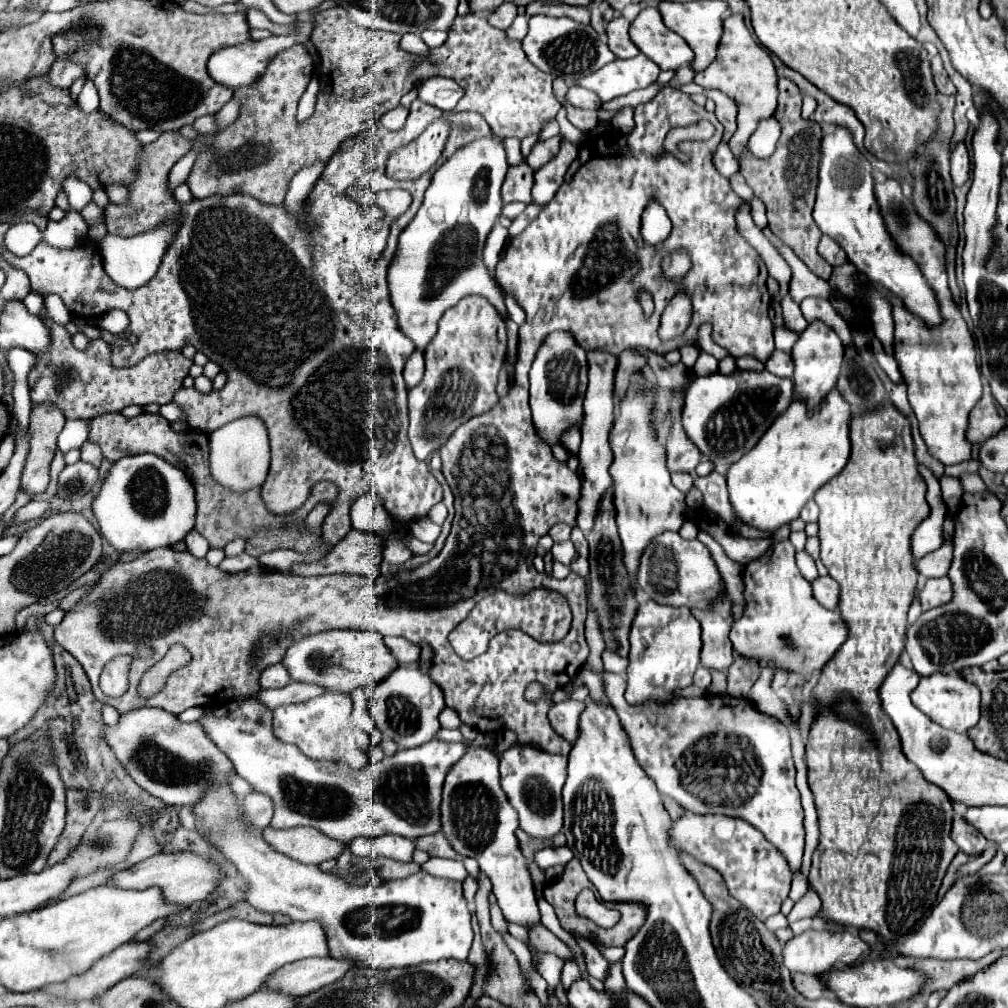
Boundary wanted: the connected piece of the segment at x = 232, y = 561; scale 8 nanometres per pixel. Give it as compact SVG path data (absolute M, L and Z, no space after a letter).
M244 552L240 556L226 556L220 564L220 568L226 572L244 572L244 570L252 570L254 566L258 566L258 560Z

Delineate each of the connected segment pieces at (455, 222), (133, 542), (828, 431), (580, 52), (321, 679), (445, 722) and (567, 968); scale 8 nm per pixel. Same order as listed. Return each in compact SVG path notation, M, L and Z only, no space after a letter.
M498 136L474 140L460 148L438 168L418 214L400 234L394 260L388 268L388 290L398 326L404 336L414 340L416 350L428 346L436 336L440 316L466 294L488 298L508 318L504 294L482 260L486 236L502 214L500 186L506 170L506 152Z
M136 454L114 462L98 498L92 502L102 536L118 550L154 550L172 546L194 528L196 500L188 476L156 454Z
M832 390L816 408L814 416L808 418L806 404L794 400L766 430L766 436L742 460L728 468L726 484L730 504L744 524L776 532L780 526L796 520L810 496L846 466L850 456L850 404L838 390Z
M532 16L528 24L530 24L528 34L522 40L522 48L528 60L542 72L548 72L552 76L556 74L568 84L582 76L594 74L604 64L614 60L610 48L592 26L582 26L570 18L550 18L550 16Z
M330 630L330 632L318 632L314 636L304 636L286 650L282 664L290 672L292 680L318 684L326 690L346 694L356 686L378 684L398 666L396 658L384 646L380 634L360 630Z
M444 708L444 710L442 710L442 714L440 714L440 724L442 724L442 728L460 728L460 726L462 726L458 714L456 714L454 710L450 710L450 708Z
M566 960L566 962L564 962L564 968L562 968L562 984L564 984L564 988L568 990L570 984L572 984L576 978L580 978L578 966L576 966L572 960Z

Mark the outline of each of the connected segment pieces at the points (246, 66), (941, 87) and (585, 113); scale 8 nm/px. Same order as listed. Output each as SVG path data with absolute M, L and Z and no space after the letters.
M304 20L304 22L298 22L296 28L294 28L294 34L286 34L286 36L270 36L270 38L264 38L260 42L256 40L248 40L244 44L238 44L238 46L230 46L230 48L222 48L218 52L214 52L210 56L210 78L226 88L230 88L232 92L236 92L238 88L242 86L250 86L254 84L266 70L268 62L284 48L290 48L298 42L304 42L306 38L310 38L314 30L314 20Z
M940 56L932 58L932 74L934 74L934 84L936 84L938 92L942 92L942 94L956 94L956 86L950 82L950 78L948 78L944 66L942 66Z
M568 106L566 110L568 110L568 120L582 132L592 132L598 126L596 110L578 110L572 106Z

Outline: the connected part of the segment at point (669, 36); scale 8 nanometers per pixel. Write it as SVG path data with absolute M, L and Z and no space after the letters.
M646 8L636 16L630 24L630 40L642 54L654 60L660 70L676 70L694 58L690 46L676 32L664 26L656 8Z

